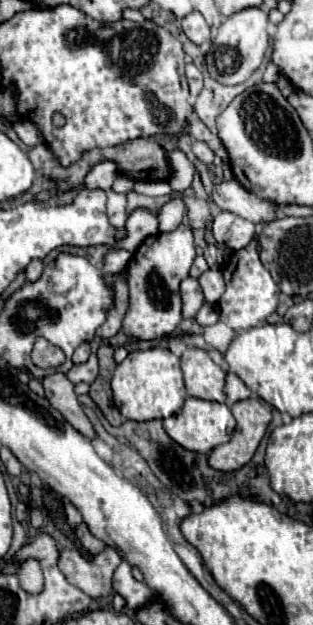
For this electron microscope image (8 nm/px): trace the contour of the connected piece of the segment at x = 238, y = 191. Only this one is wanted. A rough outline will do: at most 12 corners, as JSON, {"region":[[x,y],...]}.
{"region":[[236,180],[216,184],[212,200],[252,222],[270,222],[276,204]]}

